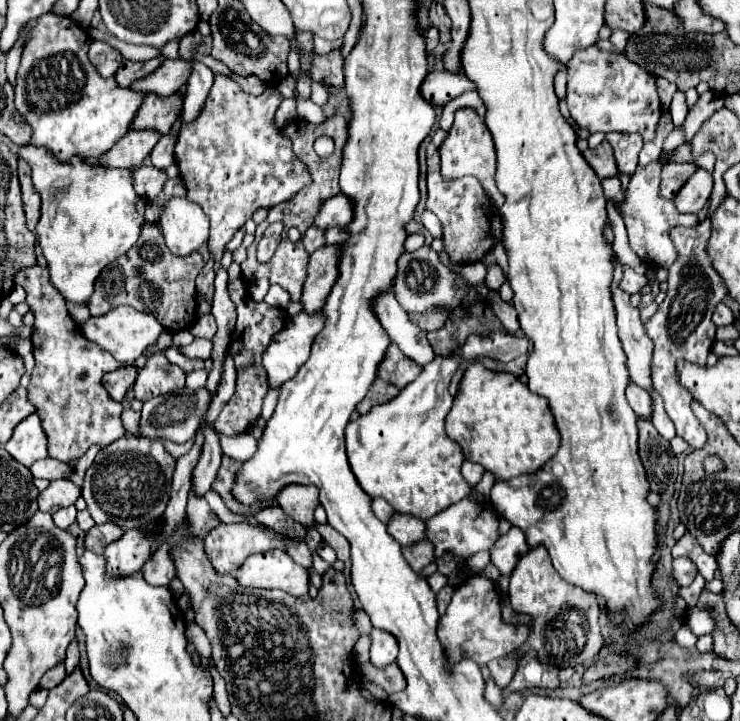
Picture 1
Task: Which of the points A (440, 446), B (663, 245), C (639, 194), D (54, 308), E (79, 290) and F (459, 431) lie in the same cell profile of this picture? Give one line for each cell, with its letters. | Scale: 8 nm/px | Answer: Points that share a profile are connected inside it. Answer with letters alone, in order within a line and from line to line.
A
B C
D
E
F

